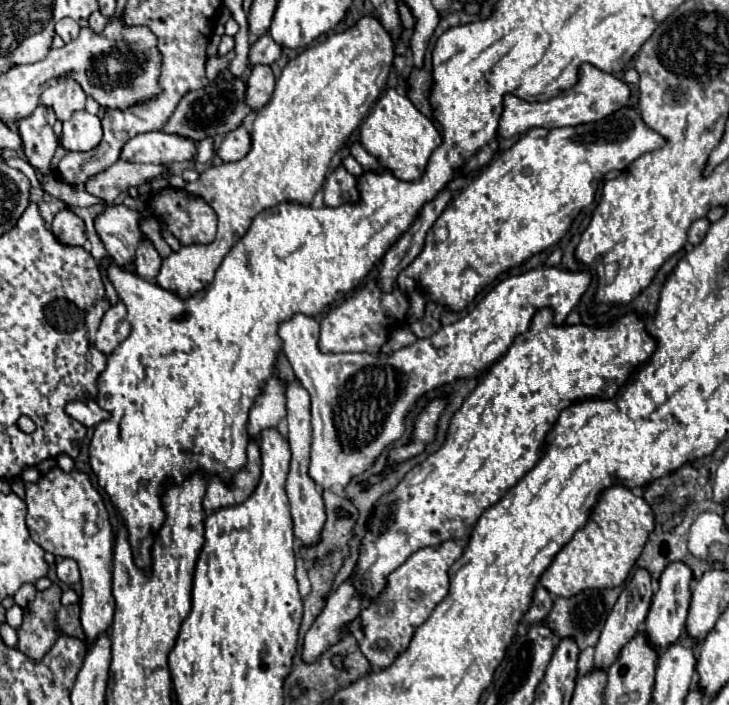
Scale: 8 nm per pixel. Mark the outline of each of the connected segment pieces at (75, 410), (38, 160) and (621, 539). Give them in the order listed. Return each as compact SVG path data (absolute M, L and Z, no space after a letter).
M93 399L71 401L71 403L67 403L65 411L86 428L96 426L97 423L101 423L101 421L105 421L105 419L111 417L111 413L107 413L105 409L101 409Z
M39 105L27 119L19 121L19 135L23 137L23 151L29 165L51 165L57 147L61 145L53 133L55 115L49 107Z
M611 485L607 489L603 489L597 497L595 507L589 513L589 521L585 523L583 529L579 529L573 539L555 555L553 563L543 571L539 583L553 595L557 597L571 597L583 589L605 589L605 587L615 587L621 585L631 567L635 565L637 557L641 555L641 549L647 541L647 535L653 531L653 511L647 505L647 501L643 497L637 497L629 487L625 485Z

